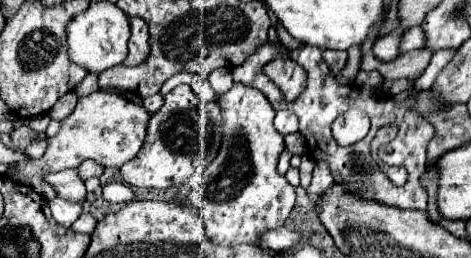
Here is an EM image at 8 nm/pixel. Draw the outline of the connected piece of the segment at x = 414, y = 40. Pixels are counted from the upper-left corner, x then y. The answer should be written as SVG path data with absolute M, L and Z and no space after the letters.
M413 26L409 28L403 38L401 38L401 43L399 50L401 53L407 53L413 50L421 49L425 45L426 36L421 26Z

